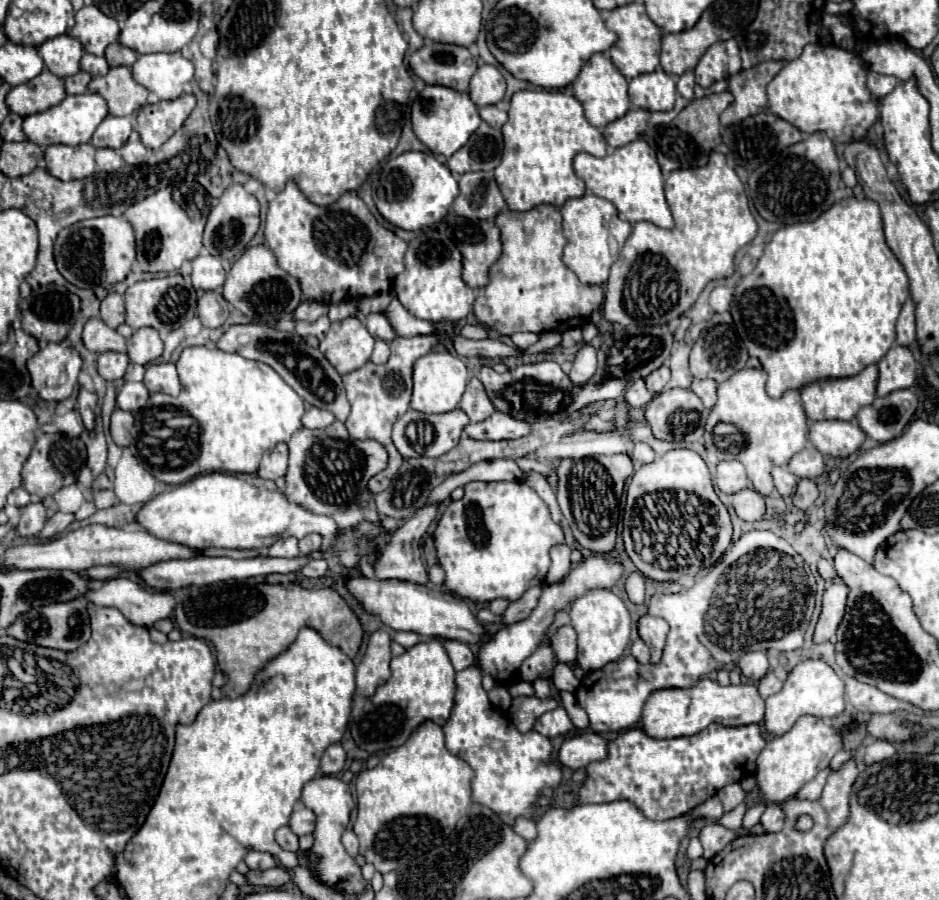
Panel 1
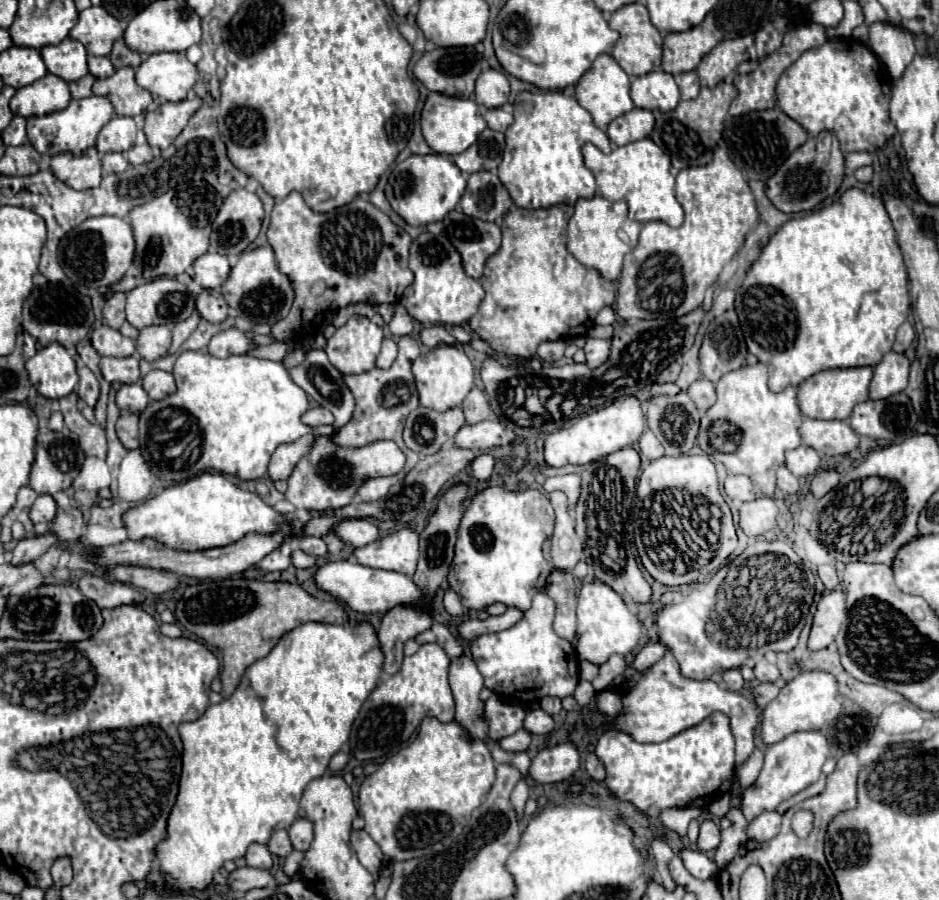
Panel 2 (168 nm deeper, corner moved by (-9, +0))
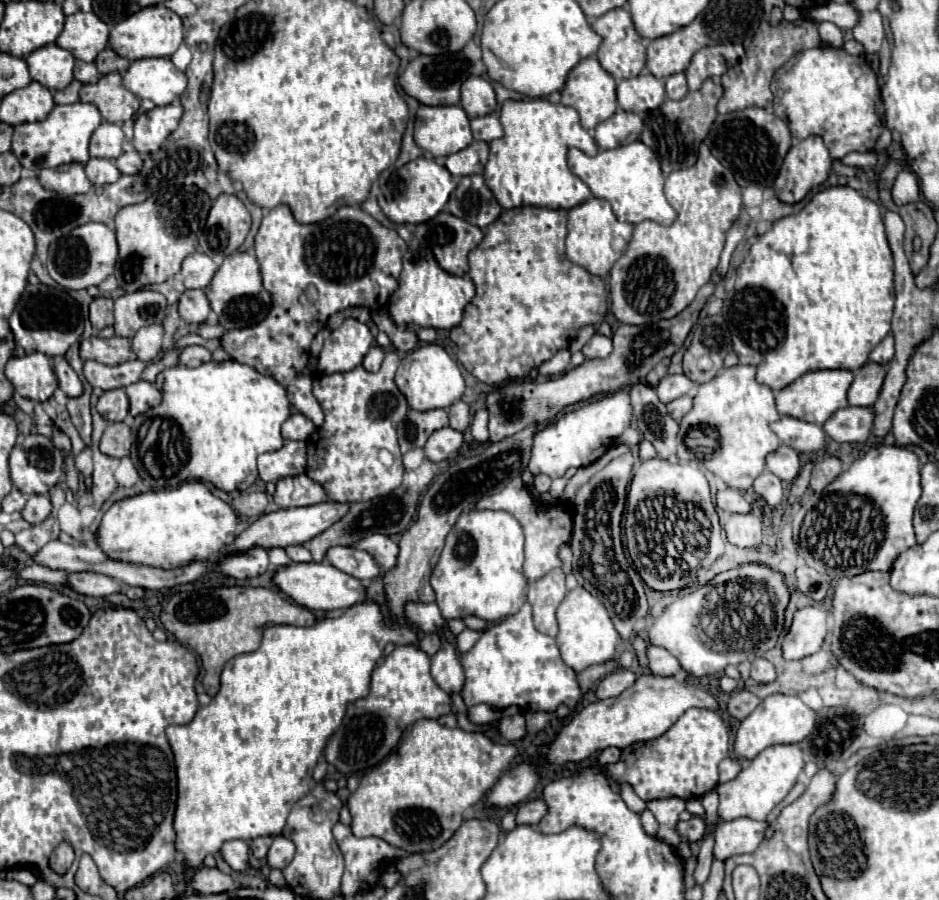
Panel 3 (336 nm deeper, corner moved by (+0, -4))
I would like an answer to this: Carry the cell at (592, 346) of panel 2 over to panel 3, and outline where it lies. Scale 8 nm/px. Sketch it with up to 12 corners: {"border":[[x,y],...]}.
{"border":[[594,334],[582,348],[586,360],[606,358],[612,340]]}

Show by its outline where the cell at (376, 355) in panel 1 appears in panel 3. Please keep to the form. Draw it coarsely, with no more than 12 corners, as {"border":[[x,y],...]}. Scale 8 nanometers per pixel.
{"border":[[372,346],[362,366],[368,372],[378,372],[384,350]]}

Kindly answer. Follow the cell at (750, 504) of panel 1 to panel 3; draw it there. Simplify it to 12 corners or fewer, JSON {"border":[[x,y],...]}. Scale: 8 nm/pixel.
{"border":[[732,514],[726,528],[730,544],[752,548],[762,542],[762,518]]}

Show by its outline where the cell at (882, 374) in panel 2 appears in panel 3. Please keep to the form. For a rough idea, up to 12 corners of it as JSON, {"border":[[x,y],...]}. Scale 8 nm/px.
{"border":[[864,364],[848,390],[850,406],[874,406],[884,384],[882,364]]}

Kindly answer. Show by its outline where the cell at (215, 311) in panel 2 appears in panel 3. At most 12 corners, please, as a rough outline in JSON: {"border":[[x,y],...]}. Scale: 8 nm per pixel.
{"border":[[186,290],[178,312],[190,324],[204,324],[212,308],[204,290]]}

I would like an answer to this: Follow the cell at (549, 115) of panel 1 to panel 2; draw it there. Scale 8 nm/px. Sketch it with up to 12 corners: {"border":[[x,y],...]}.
{"border":[[575,94],[515,98],[499,180],[521,208],[593,198],[611,150]]}

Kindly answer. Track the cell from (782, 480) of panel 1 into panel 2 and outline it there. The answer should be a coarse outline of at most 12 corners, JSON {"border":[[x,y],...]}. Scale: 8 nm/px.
{"border":[[785,466],[777,470],[777,488],[791,496],[801,486]]}

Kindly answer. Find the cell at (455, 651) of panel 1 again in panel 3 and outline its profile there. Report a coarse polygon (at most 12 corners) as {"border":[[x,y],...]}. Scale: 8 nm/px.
{"border":[[360,602],[268,626],[168,726],[176,848],[282,834],[384,646]]}

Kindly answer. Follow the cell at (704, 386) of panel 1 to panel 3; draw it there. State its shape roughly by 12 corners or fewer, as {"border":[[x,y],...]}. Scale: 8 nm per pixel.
{"border":[[690,394],[666,404],[668,414],[674,420],[690,412],[692,398]]}

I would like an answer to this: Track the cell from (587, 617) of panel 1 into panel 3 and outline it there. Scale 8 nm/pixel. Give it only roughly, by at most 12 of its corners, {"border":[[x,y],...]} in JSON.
{"border":[[582,586],[558,606],[562,660],[580,672],[614,658],[620,634]]}

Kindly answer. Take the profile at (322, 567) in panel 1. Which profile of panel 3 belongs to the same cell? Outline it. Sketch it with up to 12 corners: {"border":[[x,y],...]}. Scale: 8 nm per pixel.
{"border":[[272,548],[270,564],[280,570],[292,562],[282,548]]}

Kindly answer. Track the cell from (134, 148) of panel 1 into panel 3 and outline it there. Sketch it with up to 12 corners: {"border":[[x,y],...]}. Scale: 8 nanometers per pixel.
{"border":[[128,150],[114,164],[122,174],[136,174],[142,158],[136,150]]}

